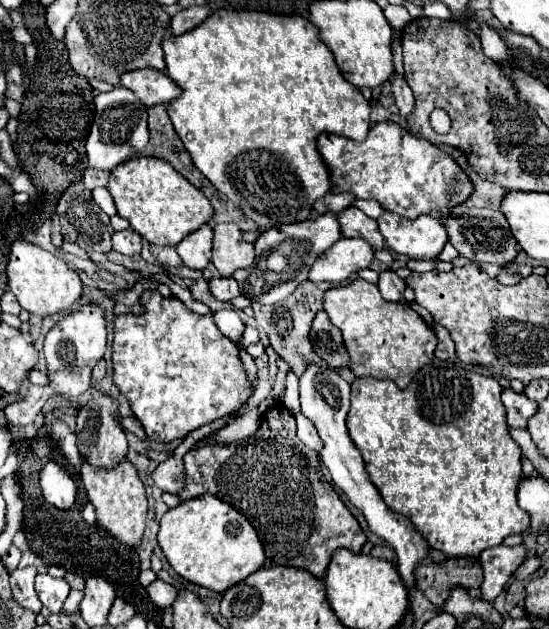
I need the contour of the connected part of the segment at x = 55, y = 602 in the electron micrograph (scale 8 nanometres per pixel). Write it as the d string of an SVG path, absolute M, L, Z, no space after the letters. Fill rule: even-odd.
M38 575L36 577L36 593L46 609L52 613L60 613L62 605L68 597L68 583L64 579L54 579L50 575Z

